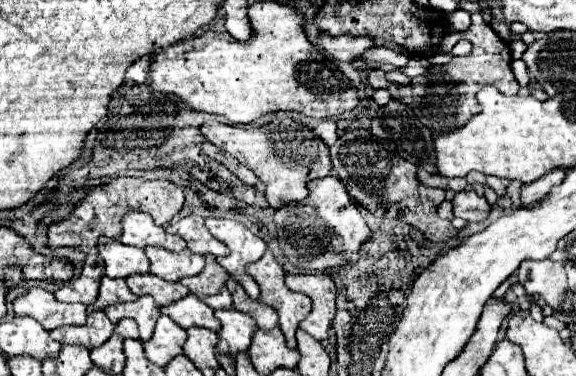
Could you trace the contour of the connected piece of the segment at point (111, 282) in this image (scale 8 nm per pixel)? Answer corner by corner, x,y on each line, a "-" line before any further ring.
103,277
101,279
101,287
99,287
99,299
97,303
93,303
91,307
87,307
87,313
95,313
95,311
103,311
105,307
113,305
113,303
123,303
123,301
135,301
137,295
133,295
125,283
125,279
111,279
111,277

